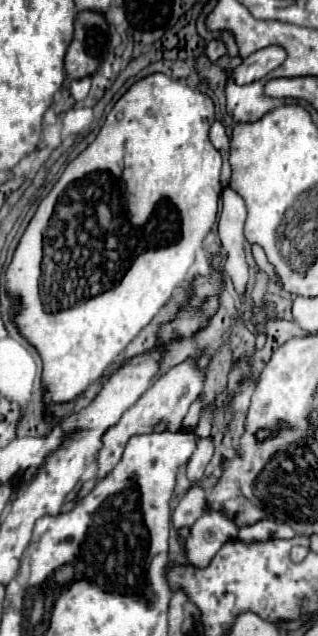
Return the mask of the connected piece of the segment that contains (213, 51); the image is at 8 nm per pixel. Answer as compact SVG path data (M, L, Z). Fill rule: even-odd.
M210 40L208 44L206 44L206 56L212 60L212 62L216 62L220 56L224 56L226 54L226 46L224 46L224 42L222 40Z

